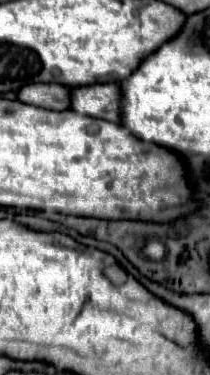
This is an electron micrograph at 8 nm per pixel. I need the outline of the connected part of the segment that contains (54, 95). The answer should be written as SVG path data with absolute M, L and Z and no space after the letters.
M30 84L18 92L18 100L24 104L48 108L48 110L68 110L72 88L68 86L42 86Z

